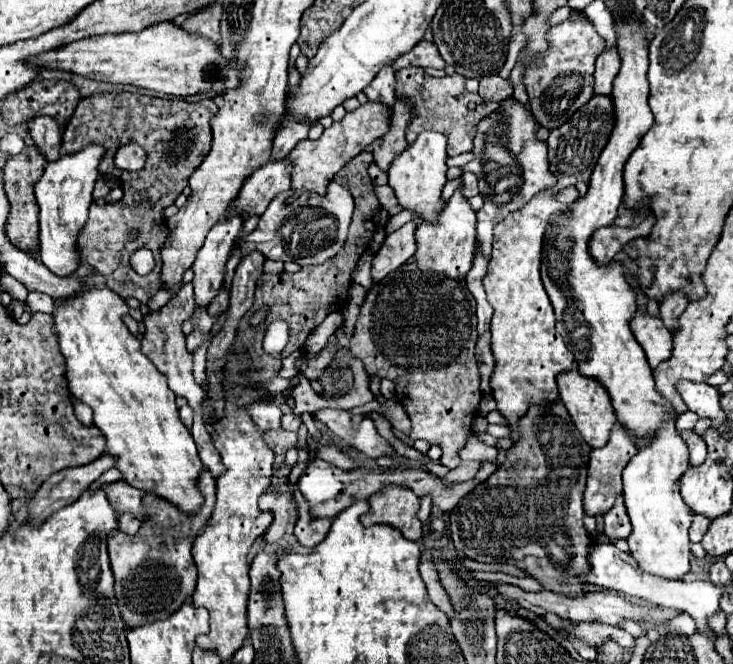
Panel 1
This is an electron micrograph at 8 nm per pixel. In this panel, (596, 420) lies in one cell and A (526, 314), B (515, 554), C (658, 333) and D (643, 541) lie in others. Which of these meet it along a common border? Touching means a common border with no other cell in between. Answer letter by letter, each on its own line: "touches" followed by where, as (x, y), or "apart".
A: touches (557, 383)
B: touches (574, 424)
C: apart
D: touches (602, 387)

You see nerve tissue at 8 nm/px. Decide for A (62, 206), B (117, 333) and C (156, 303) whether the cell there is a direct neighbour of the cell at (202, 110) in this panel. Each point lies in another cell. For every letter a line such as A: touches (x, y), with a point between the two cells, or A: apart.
A: touches (84, 147)
B: touches (114, 291)
C: touches (153, 294)

